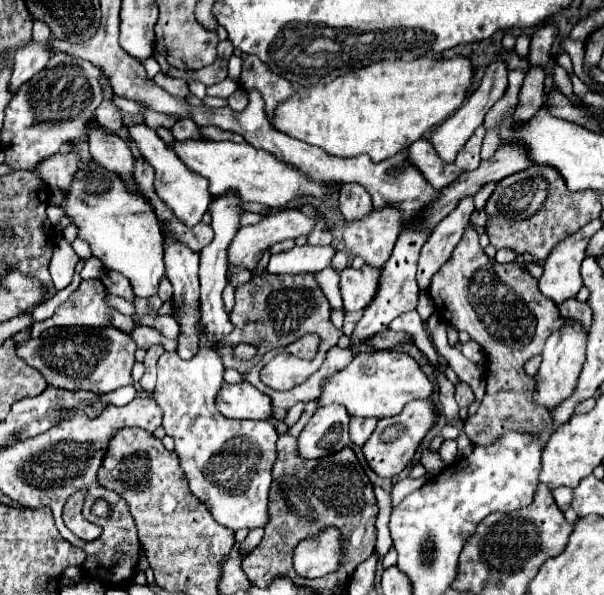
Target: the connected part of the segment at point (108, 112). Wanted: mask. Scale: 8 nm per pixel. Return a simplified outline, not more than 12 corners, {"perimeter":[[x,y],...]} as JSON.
{"perimeter":[[107,75],[101,77],[105,101],[95,111],[97,123],[115,133],[121,129],[121,109]]}

